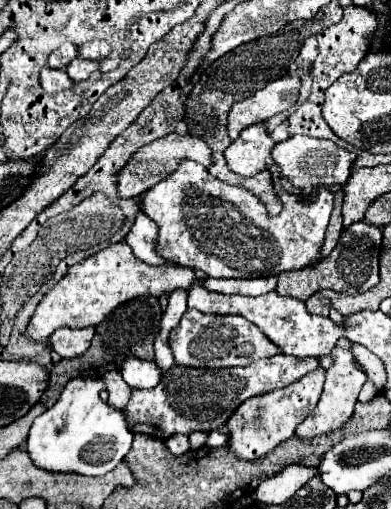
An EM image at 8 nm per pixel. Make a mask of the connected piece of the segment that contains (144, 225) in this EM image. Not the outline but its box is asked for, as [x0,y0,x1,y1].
[126,211,168,265]

